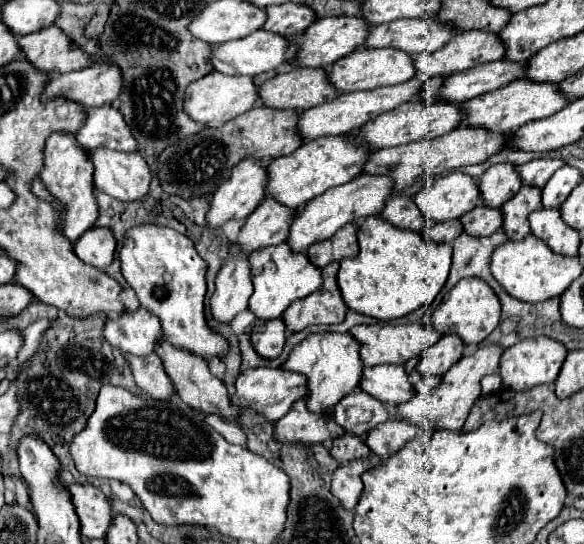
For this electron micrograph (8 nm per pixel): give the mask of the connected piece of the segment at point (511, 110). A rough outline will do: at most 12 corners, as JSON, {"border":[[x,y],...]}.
{"border":[[521,78],[467,100],[465,126],[513,132],[567,106]]}

